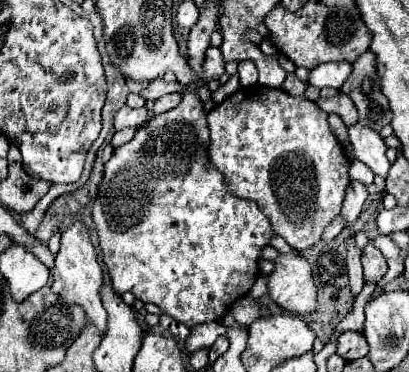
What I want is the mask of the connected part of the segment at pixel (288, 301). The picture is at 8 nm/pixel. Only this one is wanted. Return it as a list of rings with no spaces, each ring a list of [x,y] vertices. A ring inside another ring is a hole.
[[[279,254],[273,264],[267,280],[271,300],[293,314],[313,312],[317,288],[309,262],[301,254]]]

